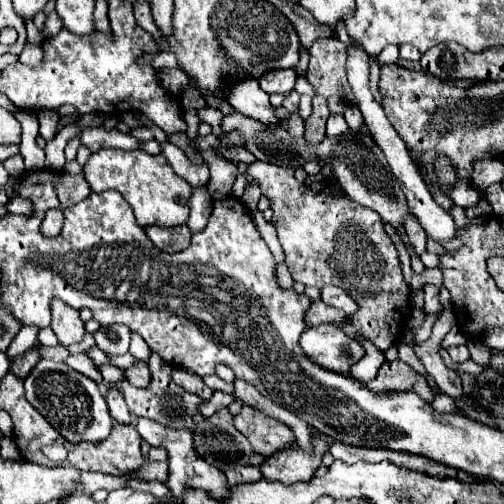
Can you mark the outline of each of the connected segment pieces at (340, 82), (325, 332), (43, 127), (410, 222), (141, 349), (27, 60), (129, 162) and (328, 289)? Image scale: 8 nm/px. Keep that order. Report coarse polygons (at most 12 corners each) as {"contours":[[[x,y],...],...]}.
{"contours":[[[340,39],[310,47],[306,79],[314,93],[334,91],[356,105]],[[336,325],[306,329],[300,349],[316,365],[348,373],[362,345]],[[50,110],[37,115],[39,134],[52,140],[57,134],[59,115]],[[414,217],[406,219],[406,235],[420,257],[426,251],[426,233]],[[130,333],[130,353],[148,361],[150,347],[138,333]],[[28,43],[18,59],[28,67],[44,61],[44,49]],[[100,149],[92,191],[114,189],[138,225],[188,221],[192,185],[164,155]],[[326,285],[322,301],[352,315],[358,307],[344,289]]]}

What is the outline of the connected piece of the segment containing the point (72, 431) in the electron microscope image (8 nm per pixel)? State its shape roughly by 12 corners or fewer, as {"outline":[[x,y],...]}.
{"outline":[[40,359],[26,399],[70,443],[100,443],[112,417],[100,387]]}

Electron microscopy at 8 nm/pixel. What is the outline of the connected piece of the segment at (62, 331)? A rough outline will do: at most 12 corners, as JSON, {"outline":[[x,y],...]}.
{"outline":[[52,301],[52,331],[60,345],[86,335],[80,313]]}

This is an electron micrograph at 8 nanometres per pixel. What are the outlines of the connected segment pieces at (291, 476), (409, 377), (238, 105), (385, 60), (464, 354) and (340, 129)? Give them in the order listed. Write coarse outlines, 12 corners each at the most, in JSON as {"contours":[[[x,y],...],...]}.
{"contours":[[[312,439],[314,455],[298,445],[266,459],[262,479],[284,485],[306,483],[314,477],[328,451]],[[400,359],[384,363],[366,387],[372,393],[418,393],[434,399],[426,377]],[[256,79],[228,85],[238,113],[262,125],[280,125]],[[388,45],[377,56],[378,63],[396,63],[399,47]],[[466,345],[446,349],[454,363],[470,359]],[[330,115],[328,137],[344,135],[348,125],[342,115]]]}

